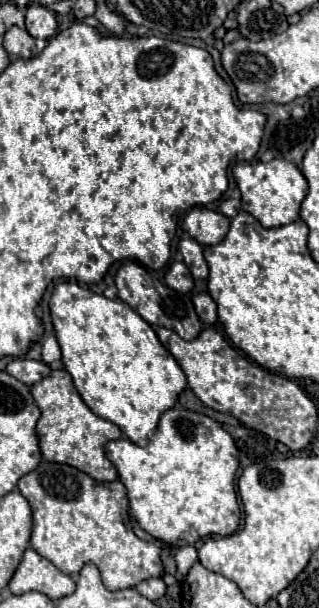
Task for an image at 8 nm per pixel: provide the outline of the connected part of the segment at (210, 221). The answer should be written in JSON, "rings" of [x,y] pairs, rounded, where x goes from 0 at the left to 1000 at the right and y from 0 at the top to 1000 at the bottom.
{"rings":[[[608,340],[571,363],[577,380],[627,403],[671,403],[708,390],[721,360],[683,347],[646,340]]]}

